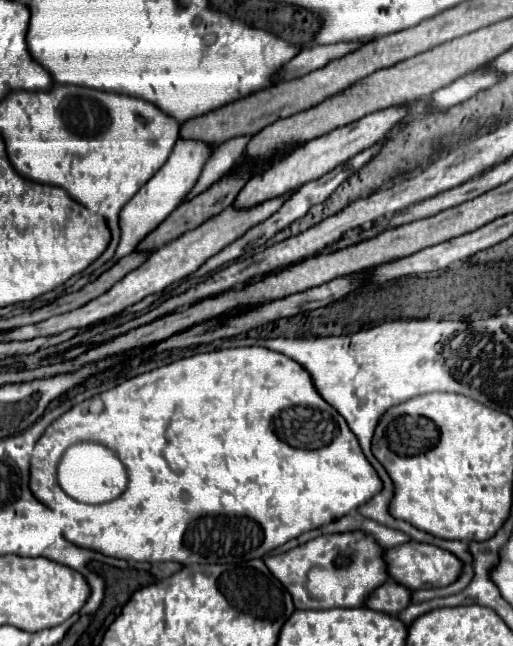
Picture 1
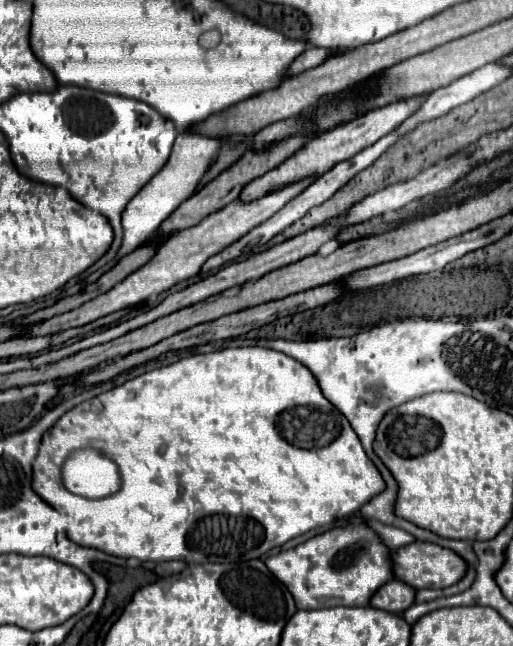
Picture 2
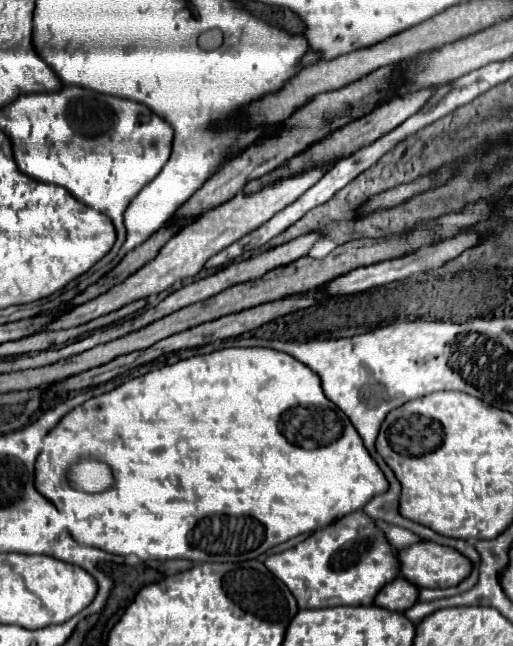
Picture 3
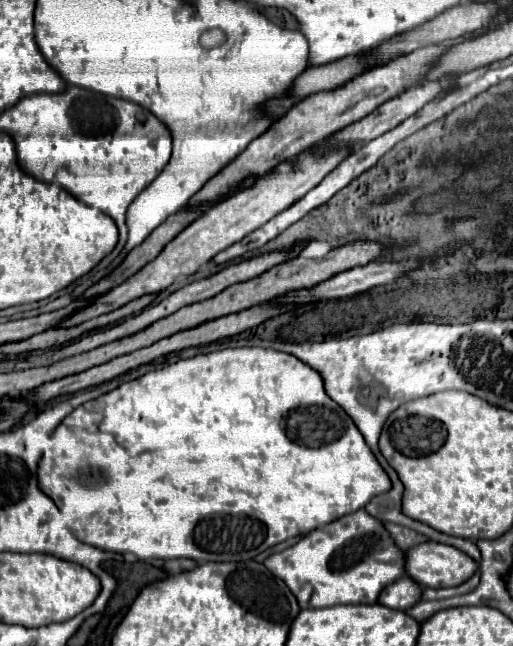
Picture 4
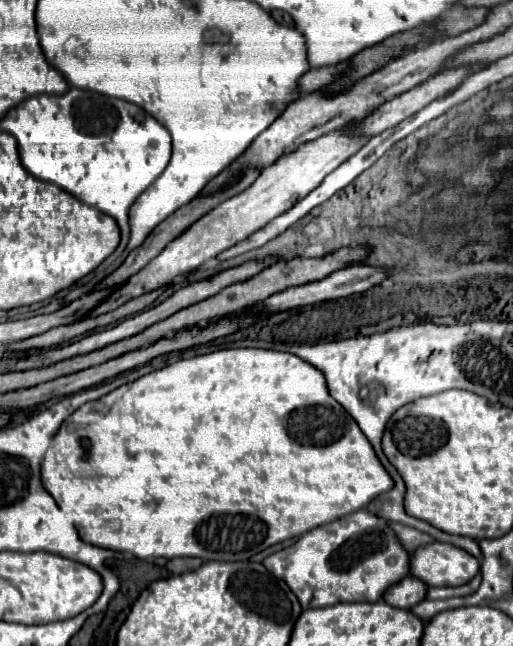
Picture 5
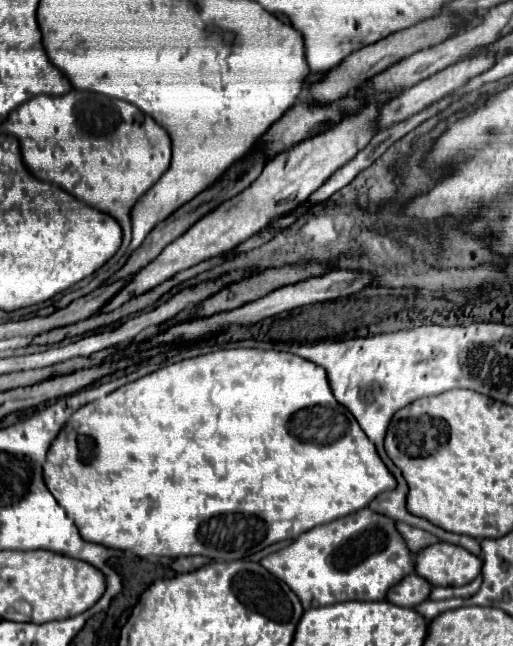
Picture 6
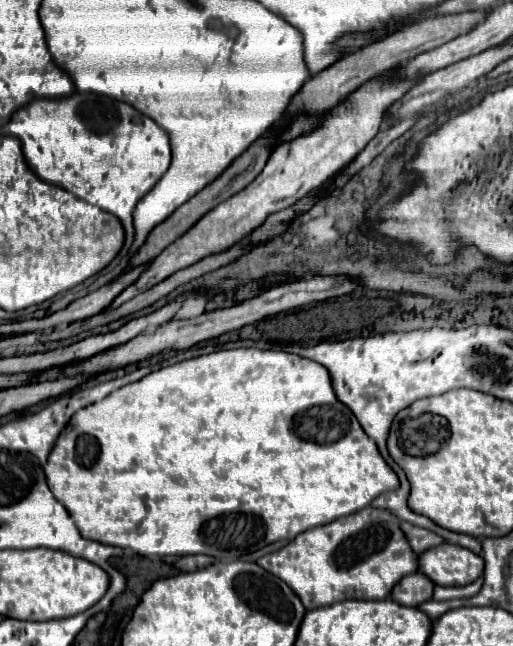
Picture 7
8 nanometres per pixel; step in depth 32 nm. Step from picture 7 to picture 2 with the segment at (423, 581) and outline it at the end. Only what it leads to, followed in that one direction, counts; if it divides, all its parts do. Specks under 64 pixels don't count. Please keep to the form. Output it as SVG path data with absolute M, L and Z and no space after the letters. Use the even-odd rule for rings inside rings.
M396 578L388 580L370 598L370 606L386 612L396 612L396 614L402 614L412 602L414 602L414 588L410 588L408 584L402 584Z

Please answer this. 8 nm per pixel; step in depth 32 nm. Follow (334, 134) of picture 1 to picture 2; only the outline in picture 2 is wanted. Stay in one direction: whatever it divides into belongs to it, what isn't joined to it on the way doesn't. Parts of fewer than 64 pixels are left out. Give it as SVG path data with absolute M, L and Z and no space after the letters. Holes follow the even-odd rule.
M424 96L418 98L410 98L410 100L400 100L396 104L388 104L384 108L372 110L348 124L342 124L330 132L324 132L316 138L312 138L304 148L300 148L300 152L292 154L284 164L278 164L276 168L272 168L270 172L266 172L264 176L258 176L256 180L250 180L244 190L240 192L240 200L248 202L248 200L256 200L260 196L266 196L268 192L274 192L276 188L284 188L284 184L292 184L296 180L304 180L304 176L322 176L324 172L332 170L338 162L344 162L348 158L352 158L354 154L358 154L360 150L372 146L376 140L380 140L382 136L390 134L392 130L396 130L406 118L410 118L424 102Z

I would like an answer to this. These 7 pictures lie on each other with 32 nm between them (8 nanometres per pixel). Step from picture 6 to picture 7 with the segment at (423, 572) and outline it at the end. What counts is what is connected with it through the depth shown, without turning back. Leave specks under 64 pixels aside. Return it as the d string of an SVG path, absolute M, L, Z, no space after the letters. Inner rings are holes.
M438 544L418 556L418 572L438 586L464 586L482 576L484 560L456 544Z

